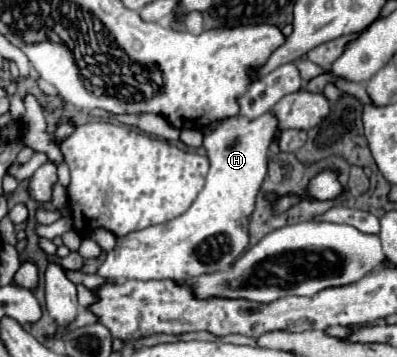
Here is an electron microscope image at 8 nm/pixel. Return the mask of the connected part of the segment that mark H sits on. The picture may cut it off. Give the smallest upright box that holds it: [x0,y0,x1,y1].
[97,113,277,281]

